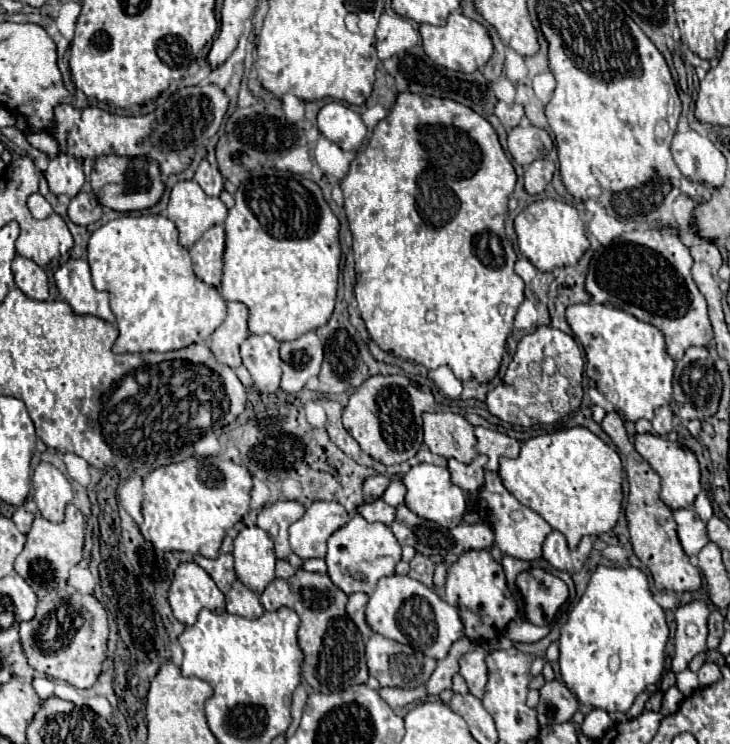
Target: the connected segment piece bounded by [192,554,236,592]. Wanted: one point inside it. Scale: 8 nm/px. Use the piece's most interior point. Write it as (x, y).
(221, 569)

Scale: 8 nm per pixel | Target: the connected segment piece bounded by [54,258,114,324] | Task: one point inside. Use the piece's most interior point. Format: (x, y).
(73, 281)

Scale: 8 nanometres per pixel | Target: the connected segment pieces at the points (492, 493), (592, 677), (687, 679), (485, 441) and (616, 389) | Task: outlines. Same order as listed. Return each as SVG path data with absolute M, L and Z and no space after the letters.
M486 472L486 484L482 486L482 490L476 496L468 498L468 504L480 504L484 520L494 530L496 546L500 548L502 554L510 554L514 558L528 560L528 562L542 556L542 542L552 532L550 524L540 514L536 514L534 510L530 510L518 502L504 488L498 472Z
M598 566L584 596L562 626L558 660L562 680L580 704L606 712L626 712L646 686L660 682L666 642L666 616L652 598L646 574L640 568Z
M686 668L676 674L676 686L682 694L692 694L696 688L700 688L700 682L698 682L698 676Z
M474 428L476 432L476 446L474 450L478 454L484 454L488 456L488 462L486 462L486 470L498 470L498 458L500 456L506 456L506 458L516 458L518 452L520 452L520 442L506 436L506 434L500 434L496 430L488 430L488 428Z
M576 304L566 310L566 320L574 332L574 336L582 342L586 350L586 374L590 380L598 384L604 398L630 422L636 422L640 418L652 420L654 410L658 406L668 406L672 398L672 374L674 374L674 360L666 352L664 334L652 326L646 324L632 314L610 308L604 304Z

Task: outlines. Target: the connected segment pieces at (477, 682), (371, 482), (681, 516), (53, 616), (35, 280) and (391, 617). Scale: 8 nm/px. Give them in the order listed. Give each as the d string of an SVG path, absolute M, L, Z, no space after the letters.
M480 646L474 652L468 652L460 658L460 674L466 680L470 694L482 698L488 680L488 670L486 670L486 652Z
M374 476L374 478L368 478L364 482L364 496L366 498L382 498L384 490L390 486L390 478L388 476Z
M678 508L672 510L674 522L678 524L678 538L682 542L684 552L694 560L698 552L710 542L706 534L706 524L700 520L694 508Z
M66 586L62 590L62 600L46 598L38 602L34 620L20 624L20 636L28 664L34 670L66 680L76 688L90 688L98 680L102 662L106 660L106 610L94 596L80 594L78 590Z
M16 256L12 260L12 274L16 286L32 300L46 300L49 297L47 273L32 260Z
M386 576L380 578L378 588L370 594L366 604L366 622L376 632L390 640L408 644L416 650L422 650L434 660L446 658L450 646L462 638L462 620L454 606L446 604L434 590L410 576Z

